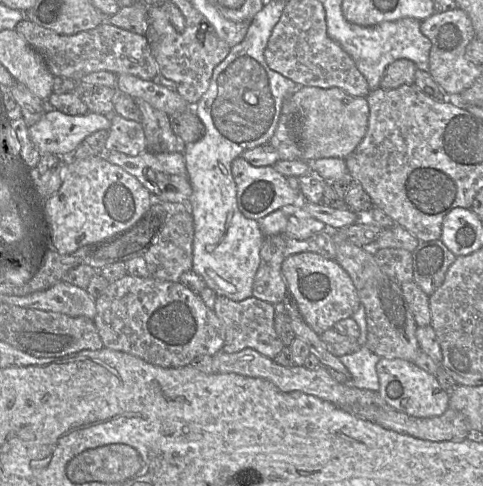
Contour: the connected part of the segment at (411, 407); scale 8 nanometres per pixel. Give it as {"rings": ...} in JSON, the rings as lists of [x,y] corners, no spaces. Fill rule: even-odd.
{"rings":[[[381,358],[376,365],[380,396],[392,408],[418,418],[442,415],[449,407],[449,393],[439,384],[435,375],[411,361]]]}

